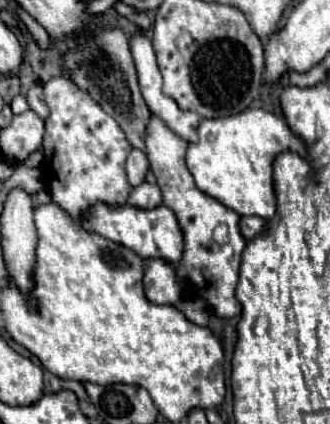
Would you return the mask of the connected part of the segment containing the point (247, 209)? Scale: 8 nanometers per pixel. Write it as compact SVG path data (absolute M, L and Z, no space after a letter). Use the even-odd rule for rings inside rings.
M247 108L225 118L207 118L199 124L199 142L187 148L187 168L201 192L219 200L239 216L273 218L277 200L273 192L273 160L281 152L307 156L307 146L297 136L285 118L261 108Z

